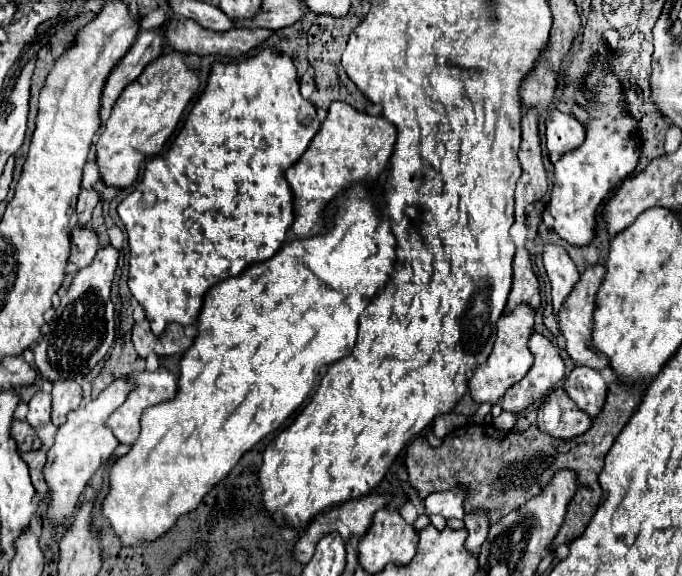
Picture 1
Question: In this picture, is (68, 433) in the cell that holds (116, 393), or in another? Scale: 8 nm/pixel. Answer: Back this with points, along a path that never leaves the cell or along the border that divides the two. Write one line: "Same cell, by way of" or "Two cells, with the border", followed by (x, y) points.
Same cell, by way of (97, 423)

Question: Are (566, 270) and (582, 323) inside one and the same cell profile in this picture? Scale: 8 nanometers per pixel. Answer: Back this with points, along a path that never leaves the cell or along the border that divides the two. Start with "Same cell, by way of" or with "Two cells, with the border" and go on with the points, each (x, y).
Two cells, with the border (557, 316), (560, 314), (565, 300), (569, 297), (569, 292), (572, 292), (578, 281), (580, 281), (581, 272)

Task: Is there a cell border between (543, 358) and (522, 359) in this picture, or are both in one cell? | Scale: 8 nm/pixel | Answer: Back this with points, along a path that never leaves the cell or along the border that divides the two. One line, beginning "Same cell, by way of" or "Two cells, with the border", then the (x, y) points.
Two cells, with the border (499, 402), (506, 394), (506, 391), (512, 385), (521, 381), (532, 368), (534, 358), (528, 347), (528, 341), (535, 332)

